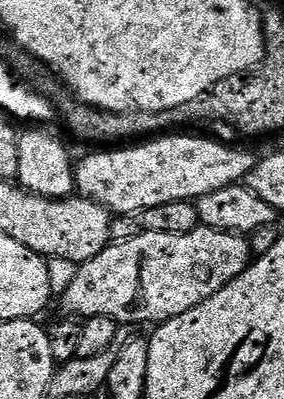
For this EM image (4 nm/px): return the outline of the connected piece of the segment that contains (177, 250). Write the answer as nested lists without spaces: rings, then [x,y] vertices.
[[[199,226],[188,234],[156,234],[145,232],[131,240],[119,240],[106,245],[96,258],[78,265],[72,284],[61,293],[60,300],[74,318],[112,318],[119,326],[150,324],[157,326],[176,318],[212,298],[227,284],[236,279],[252,262],[249,239],[236,232],[222,232],[219,228]]]

